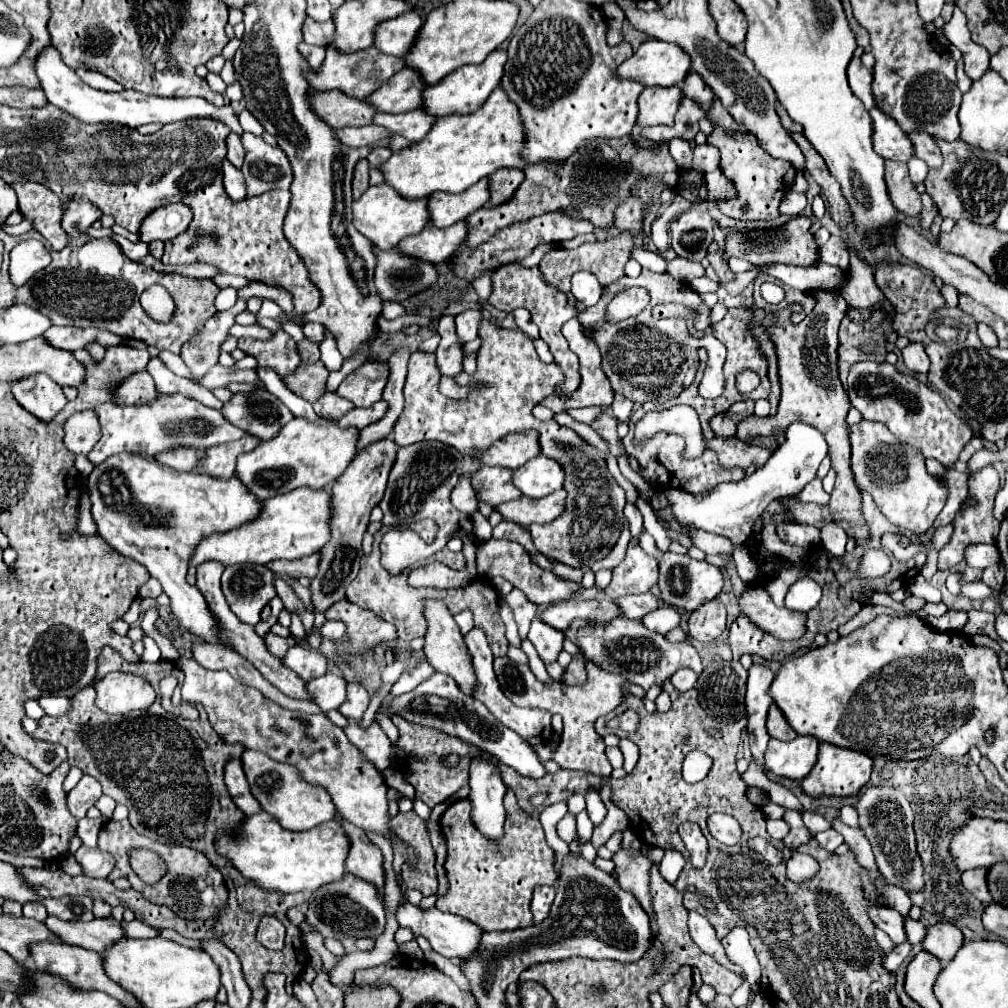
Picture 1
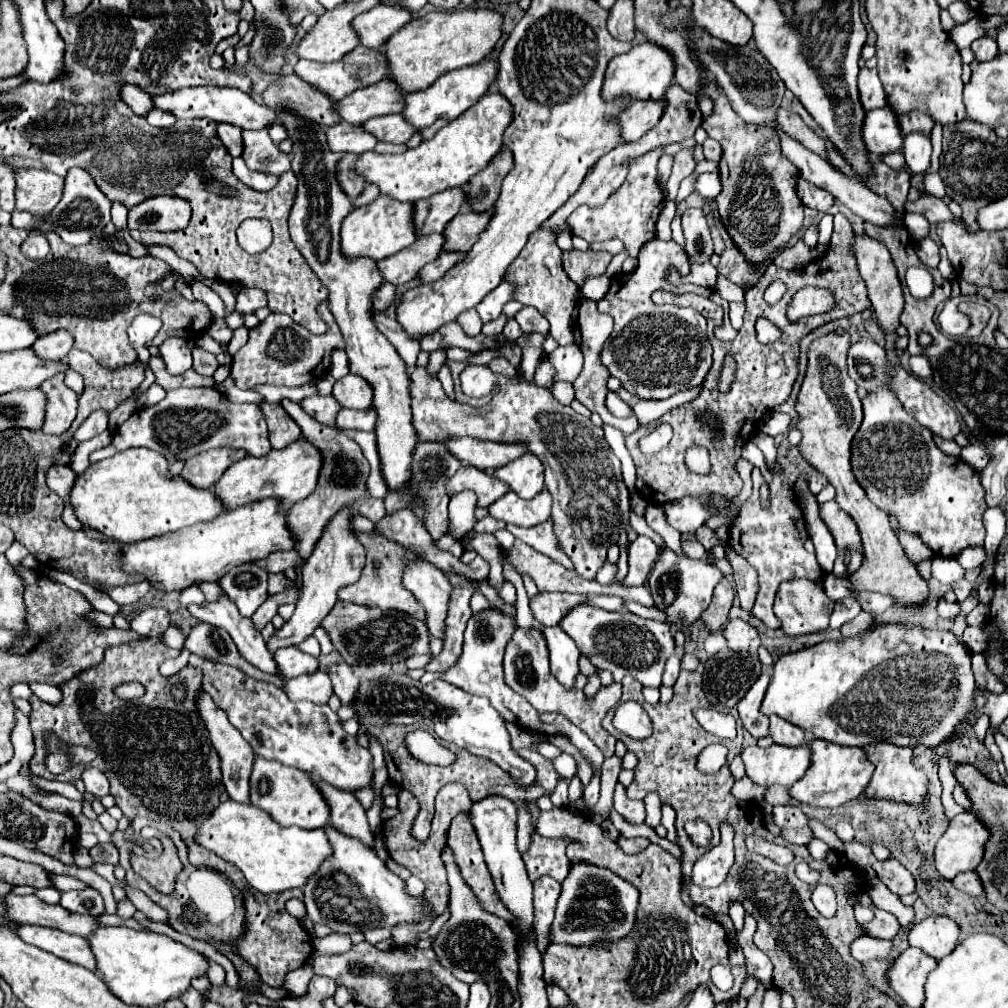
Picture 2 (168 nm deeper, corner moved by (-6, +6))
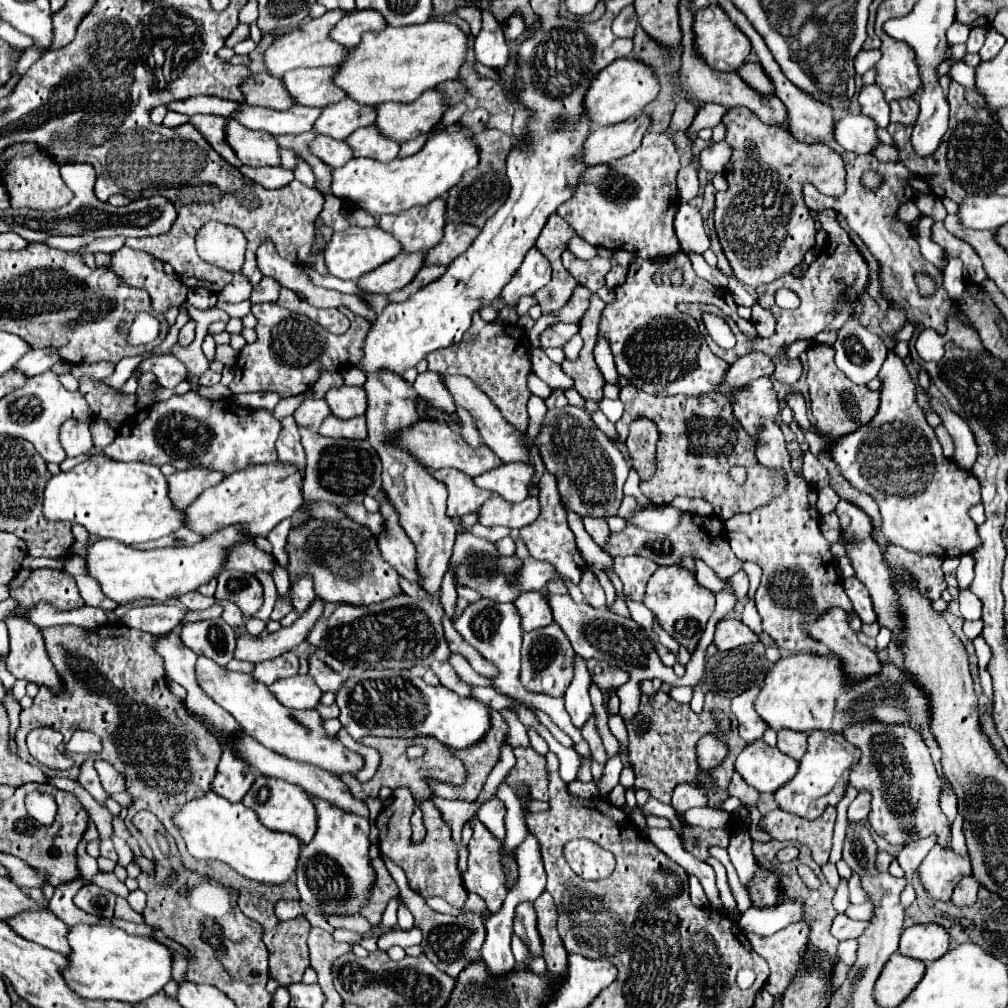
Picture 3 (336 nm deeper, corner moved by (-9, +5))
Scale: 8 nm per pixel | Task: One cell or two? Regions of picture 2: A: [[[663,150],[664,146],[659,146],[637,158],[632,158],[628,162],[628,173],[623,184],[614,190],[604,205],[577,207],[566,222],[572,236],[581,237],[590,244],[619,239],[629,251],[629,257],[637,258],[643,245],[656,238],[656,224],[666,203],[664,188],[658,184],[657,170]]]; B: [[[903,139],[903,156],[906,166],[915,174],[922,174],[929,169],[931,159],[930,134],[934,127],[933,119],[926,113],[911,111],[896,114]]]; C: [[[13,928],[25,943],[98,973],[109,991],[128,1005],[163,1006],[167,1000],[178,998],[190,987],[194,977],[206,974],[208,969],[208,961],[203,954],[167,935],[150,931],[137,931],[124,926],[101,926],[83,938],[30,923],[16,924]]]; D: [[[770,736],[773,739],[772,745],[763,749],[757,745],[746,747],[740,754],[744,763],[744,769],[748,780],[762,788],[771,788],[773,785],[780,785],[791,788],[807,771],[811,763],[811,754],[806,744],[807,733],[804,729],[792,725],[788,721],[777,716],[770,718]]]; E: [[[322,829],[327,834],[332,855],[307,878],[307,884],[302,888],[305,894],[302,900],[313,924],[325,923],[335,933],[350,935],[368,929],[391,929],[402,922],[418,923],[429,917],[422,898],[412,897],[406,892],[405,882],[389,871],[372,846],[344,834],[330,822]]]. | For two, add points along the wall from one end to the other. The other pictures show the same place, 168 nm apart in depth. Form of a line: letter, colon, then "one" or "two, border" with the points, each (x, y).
A: one
B: two, border (904, 135), (912, 130), (921, 129), (929, 136)
C: two, border (86, 938), (85, 940), (94, 958), (95, 970), (97, 972)
D: two, border (774, 742), (787, 747), (798, 747), (803, 743), (805, 744)
E: one

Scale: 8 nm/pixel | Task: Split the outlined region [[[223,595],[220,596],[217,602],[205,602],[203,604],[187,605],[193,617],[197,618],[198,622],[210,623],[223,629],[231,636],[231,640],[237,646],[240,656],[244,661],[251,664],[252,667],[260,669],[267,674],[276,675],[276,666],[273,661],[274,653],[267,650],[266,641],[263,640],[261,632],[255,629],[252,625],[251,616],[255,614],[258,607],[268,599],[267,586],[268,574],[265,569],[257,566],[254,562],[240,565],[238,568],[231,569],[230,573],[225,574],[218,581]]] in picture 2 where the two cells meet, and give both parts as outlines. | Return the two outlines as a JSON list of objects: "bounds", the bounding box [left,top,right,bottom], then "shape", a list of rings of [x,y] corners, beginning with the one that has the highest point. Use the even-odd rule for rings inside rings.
[{"bounds":[218,562,268,618],"shape":[[[254,562],[231,569],[218,581],[223,595],[235,603],[242,617],[251,618],[268,599],[268,574]]]},{"bounds":[186,595,276,675],"shape":[[[226,595],[220,596],[217,602],[189,604],[186,607],[198,622],[216,625],[229,633],[244,661],[262,672],[276,675],[274,653],[267,650],[266,641],[263,640],[261,632],[255,629],[250,618],[240,615],[235,603],[231,602]]]}]

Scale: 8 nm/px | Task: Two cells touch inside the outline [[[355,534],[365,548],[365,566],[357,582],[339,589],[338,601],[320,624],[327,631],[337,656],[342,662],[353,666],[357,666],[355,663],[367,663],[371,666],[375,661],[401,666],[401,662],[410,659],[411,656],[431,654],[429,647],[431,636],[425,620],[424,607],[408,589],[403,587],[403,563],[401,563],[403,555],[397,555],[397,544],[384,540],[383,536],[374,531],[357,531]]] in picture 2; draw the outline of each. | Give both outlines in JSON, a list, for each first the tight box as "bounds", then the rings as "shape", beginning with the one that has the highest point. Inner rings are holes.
[{"bounds":[337,531,426,620],"shape":[[[357,531],[355,534],[357,540],[365,548],[365,566],[357,582],[339,589],[337,594],[338,601],[384,610],[404,611],[404,613],[408,613],[412,617],[424,620],[426,614],[423,605],[417,601],[417,598],[408,589],[403,587],[403,563],[401,563],[403,555],[397,555],[397,544],[384,540],[383,536],[374,531]]]},{"bounds":[320,601,431,666],"shape":[[[336,601],[320,625],[327,631],[339,659],[353,666],[357,666],[355,663],[367,663],[371,666],[375,661],[401,666],[401,662],[410,659],[411,656],[431,654],[431,636],[426,620],[419,620],[404,611]]]}]

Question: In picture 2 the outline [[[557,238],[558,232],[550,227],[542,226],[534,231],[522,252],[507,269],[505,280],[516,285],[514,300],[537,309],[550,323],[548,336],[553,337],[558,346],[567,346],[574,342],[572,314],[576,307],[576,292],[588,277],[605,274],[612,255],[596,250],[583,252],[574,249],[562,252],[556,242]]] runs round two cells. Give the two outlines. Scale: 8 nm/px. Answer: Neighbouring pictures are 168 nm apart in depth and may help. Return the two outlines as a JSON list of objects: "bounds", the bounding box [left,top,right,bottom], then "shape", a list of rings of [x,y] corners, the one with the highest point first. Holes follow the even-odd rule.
[{"bounds":[505,226,579,346],"shape":[[[542,226],[534,231],[522,252],[507,269],[505,280],[516,285],[514,300],[537,309],[550,323],[548,336],[553,337],[558,346],[567,346],[574,342],[572,314],[576,307],[576,292],[579,287],[569,279],[563,269],[562,249],[558,247],[557,238],[558,232],[550,227]]]},{"bounds":[562,250,611,288],"shape":[[[596,250],[562,252],[563,269],[579,288],[588,277],[604,275],[611,260],[610,253]]]}]

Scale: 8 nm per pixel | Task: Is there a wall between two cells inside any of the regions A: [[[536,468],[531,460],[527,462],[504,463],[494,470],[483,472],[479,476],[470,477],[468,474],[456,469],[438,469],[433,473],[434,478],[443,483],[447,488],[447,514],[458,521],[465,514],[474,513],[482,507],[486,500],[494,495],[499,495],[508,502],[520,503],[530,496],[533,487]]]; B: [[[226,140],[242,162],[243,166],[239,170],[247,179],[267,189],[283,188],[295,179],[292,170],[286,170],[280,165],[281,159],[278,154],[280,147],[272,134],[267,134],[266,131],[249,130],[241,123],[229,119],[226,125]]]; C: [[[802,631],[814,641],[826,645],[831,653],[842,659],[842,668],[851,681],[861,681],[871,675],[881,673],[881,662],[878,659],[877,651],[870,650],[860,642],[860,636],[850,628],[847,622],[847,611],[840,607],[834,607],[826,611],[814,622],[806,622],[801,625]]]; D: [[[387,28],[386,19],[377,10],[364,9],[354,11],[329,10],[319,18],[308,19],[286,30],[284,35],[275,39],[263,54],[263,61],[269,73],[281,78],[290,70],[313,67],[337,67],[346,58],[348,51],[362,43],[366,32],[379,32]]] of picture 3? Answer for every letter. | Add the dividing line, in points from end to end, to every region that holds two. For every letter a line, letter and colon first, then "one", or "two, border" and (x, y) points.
A: two, border (474, 477), (473, 482), (476, 485), (489, 489), (495, 494)
B: two, border (243, 165), (261, 166), (279, 165)
C: one
D: two, border (350, 13), (344, 15), (330, 31), (330, 35), (349, 50)

